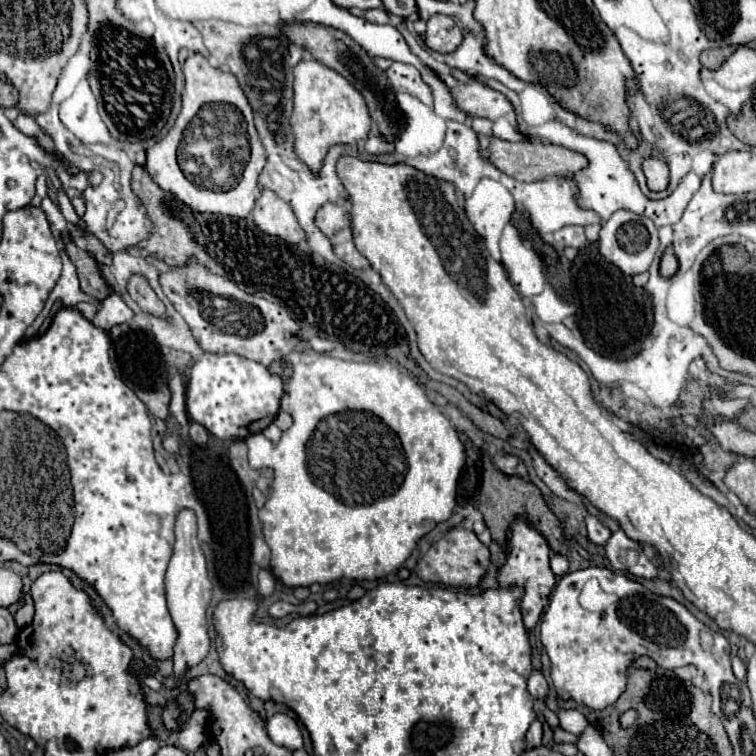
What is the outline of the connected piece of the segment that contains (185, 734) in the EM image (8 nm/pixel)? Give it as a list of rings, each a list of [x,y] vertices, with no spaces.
[[[195,710],[193,716],[189,718],[187,726],[179,732],[175,746],[181,748],[183,752],[195,752],[207,740],[205,726],[207,726],[207,710]]]

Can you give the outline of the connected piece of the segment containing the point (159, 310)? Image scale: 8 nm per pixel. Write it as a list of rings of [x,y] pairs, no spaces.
[[[133,276],[129,280],[129,294],[143,312],[153,314],[157,318],[167,318],[165,304],[157,298],[157,294],[151,290],[151,286],[147,284],[147,280],[143,276]]]

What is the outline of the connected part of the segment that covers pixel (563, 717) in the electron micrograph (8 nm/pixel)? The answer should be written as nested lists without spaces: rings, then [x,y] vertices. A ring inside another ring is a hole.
[[[561,710],[559,712],[559,726],[567,732],[581,734],[589,728],[589,720],[579,710]]]

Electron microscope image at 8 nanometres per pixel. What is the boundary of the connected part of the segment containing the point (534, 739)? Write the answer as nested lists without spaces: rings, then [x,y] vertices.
[[[535,720],[529,730],[527,730],[527,748],[535,748],[535,746],[541,746],[541,736],[543,736],[543,724],[539,720]]]

